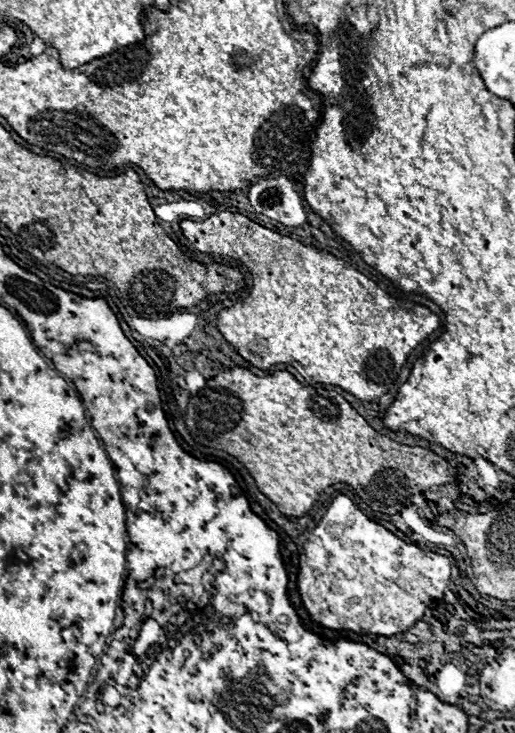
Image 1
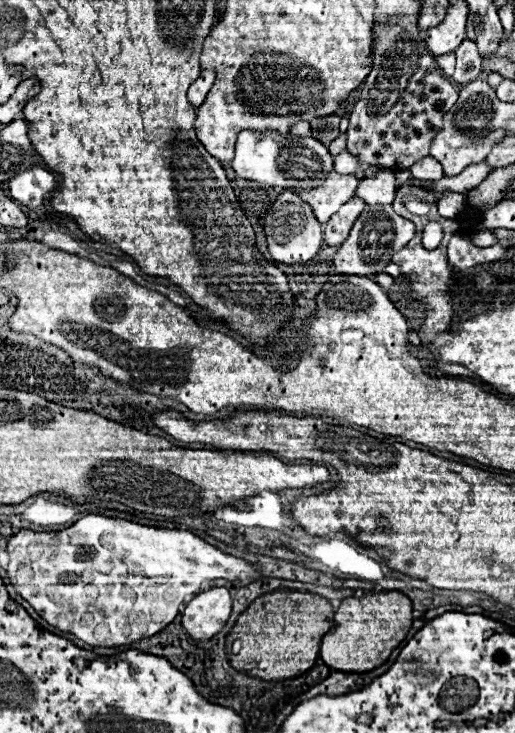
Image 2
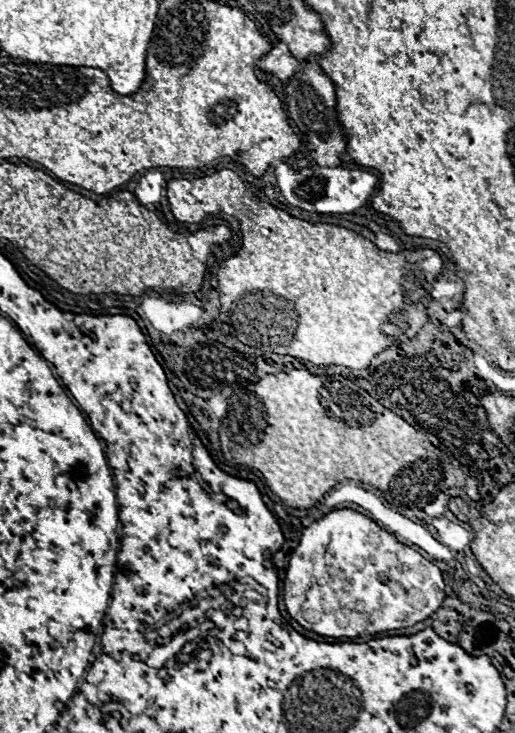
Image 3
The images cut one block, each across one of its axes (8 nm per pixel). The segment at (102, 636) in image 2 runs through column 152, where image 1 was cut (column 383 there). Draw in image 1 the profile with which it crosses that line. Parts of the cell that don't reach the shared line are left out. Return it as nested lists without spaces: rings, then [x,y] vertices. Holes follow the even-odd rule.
[[[344,494],[336,496],[318,522],[310,538],[304,542],[300,552],[300,576],[298,592],[312,616],[324,628],[330,630],[352,630],[362,634],[394,636],[418,622],[428,608],[442,604],[444,590],[450,580],[450,562],[442,554],[420,550],[416,544],[406,544],[388,532],[384,526],[364,516],[358,506]]]

